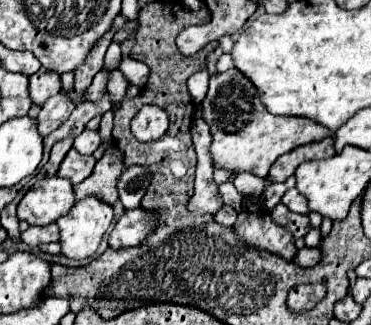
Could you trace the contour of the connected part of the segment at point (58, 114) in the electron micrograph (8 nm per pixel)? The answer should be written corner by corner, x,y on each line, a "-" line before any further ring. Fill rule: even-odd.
59,92
53,98
49,98
43,104
43,108
37,114
37,118
35,118
37,120
37,130
39,130
41,138
51,134
55,128
59,128
71,116
73,108
75,108
75,104
63,92

